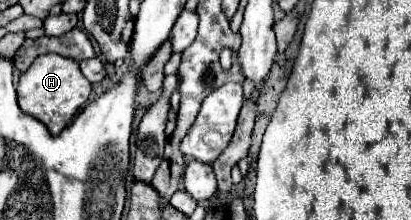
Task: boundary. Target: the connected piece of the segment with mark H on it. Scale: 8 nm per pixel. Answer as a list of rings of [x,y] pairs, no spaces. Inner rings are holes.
[[[44,54],[44,56],[38,56],[32,62],[32,66],[20,76],[16,94],[18,94],[18,106],[26,114],[44,122],[46,128],[50,130],[50,134],[56,136],[70,124],[70,120],[76,116],[76,112],[82,108],[82,104],[86,104],[90,90],[92,90],[92,86],[80,72],[78,62],[64,58],[64,56]]]

